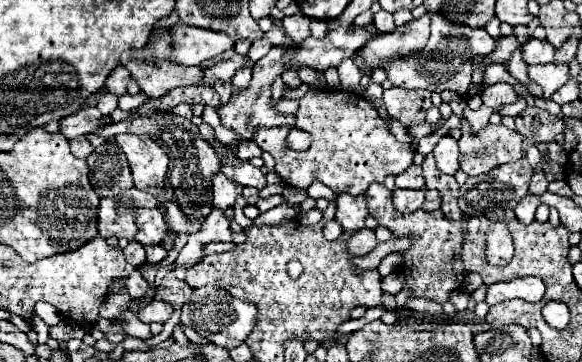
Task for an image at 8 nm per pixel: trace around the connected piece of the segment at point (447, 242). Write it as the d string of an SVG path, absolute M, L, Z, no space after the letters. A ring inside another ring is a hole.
M371 185L365 191L367 209L377 219L377 223L393 233L393 237L411 237L413 245L407 251L401 251L403 265L401 271L405 275L405 289L411 291L411 297L423 297L437 303L449 301L453 291L463 289L467 269L461 261L461 247L463 247L463 229L459 223L451 223L445 219L440 210L425 213L418 209L411 215L403 215L393 207L391 191L385 185Z

